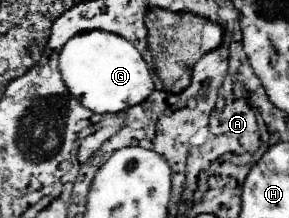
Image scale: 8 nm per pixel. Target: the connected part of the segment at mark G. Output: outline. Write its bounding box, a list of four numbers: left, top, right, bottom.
[60,30,154,114]

